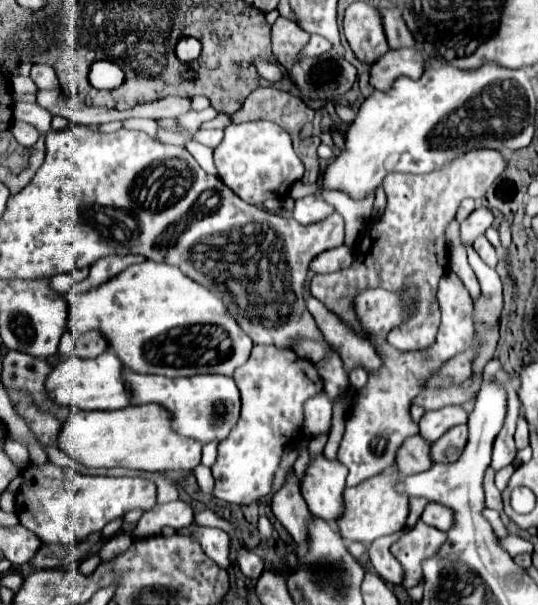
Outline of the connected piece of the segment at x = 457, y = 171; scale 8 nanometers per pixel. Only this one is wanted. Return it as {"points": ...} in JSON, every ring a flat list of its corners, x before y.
{"points":[[474,149,458,157,450,165,428,175,386,175,386,209,382,217,368,224,366,231,356,243,354,263,346,269,314,275,310,281,310,293,324,301,324,305,336,313,344,325,348,325,356,335,364,335,362,325,358,325,354,299,360,291,370,287,384,289,404,289,416,285,420,289,418,313,396,331,390,331,386,341,400,351,428,349,436,341,440,327,440,307,436,299,436,287,444,271,448,269,448,249,444,241,444,229,454,219,456,209,462,199,480,199,492,185,492,181,504,171,504,159,500,151]]}

